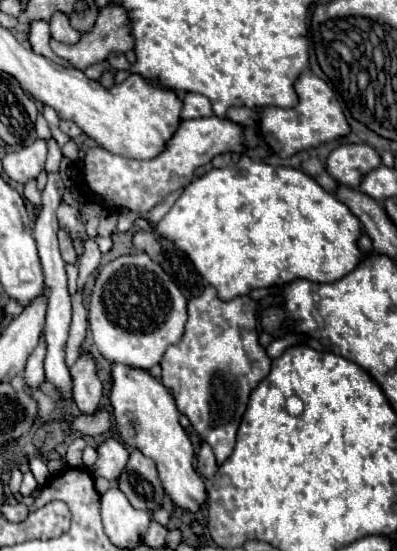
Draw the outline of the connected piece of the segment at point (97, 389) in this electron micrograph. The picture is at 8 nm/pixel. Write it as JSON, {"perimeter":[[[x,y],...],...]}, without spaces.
{"perimeter":[[[83,354],[77,358],[77,362],[71,366],[73,376],[73,400],[77,408],[91,416],[97,410],[99,398],[103,394],[103,386],[95,374],[95,362],[89,354]]]}

